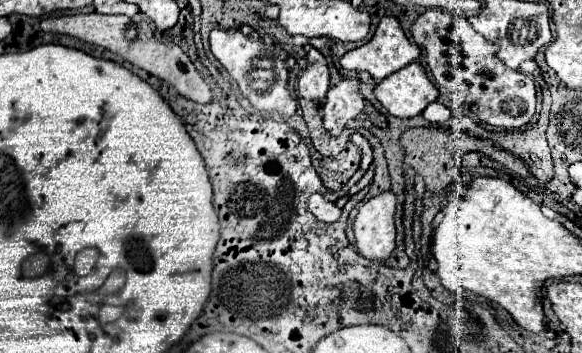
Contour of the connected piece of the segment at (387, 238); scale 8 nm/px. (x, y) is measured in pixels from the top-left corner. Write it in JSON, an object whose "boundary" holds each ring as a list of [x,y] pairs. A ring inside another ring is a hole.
{"boundary":[[[392,191],[380,193],[360,205],[358,215],[354,219],[354,235],[356,249],[360,255],[372,261],[380,261],[390,257],[394,251],[396,227],[396,195]]]}

